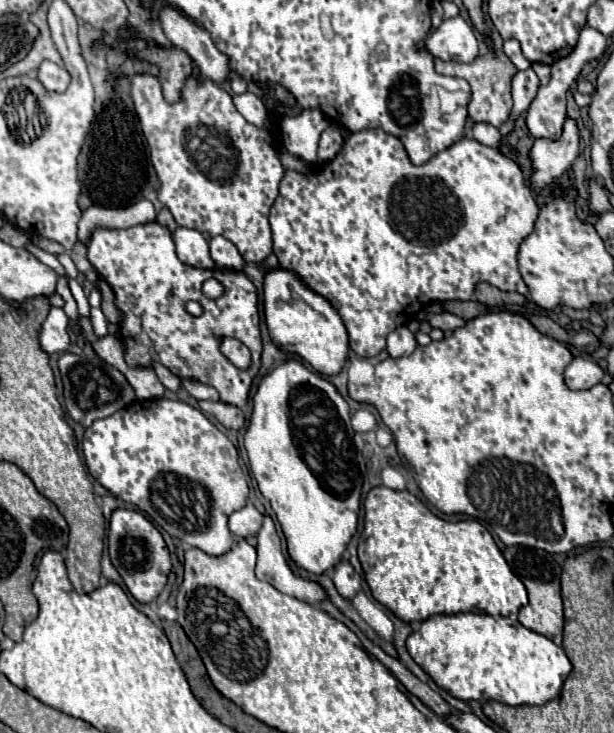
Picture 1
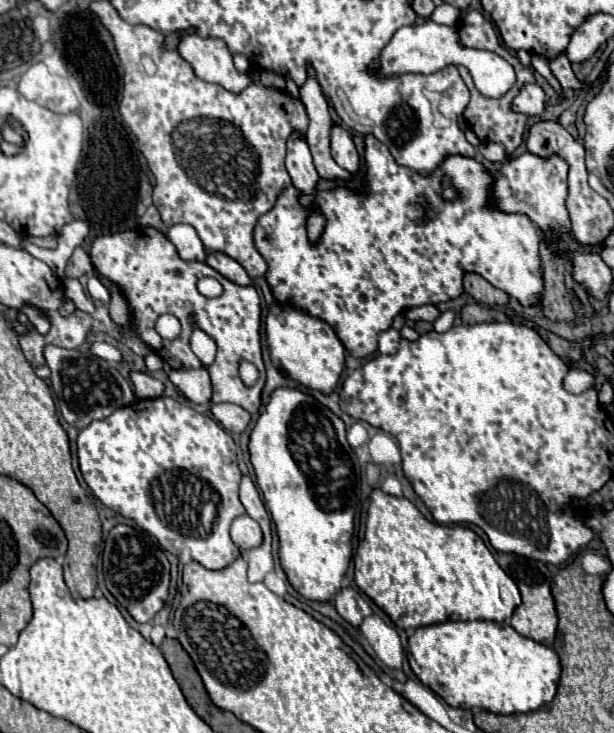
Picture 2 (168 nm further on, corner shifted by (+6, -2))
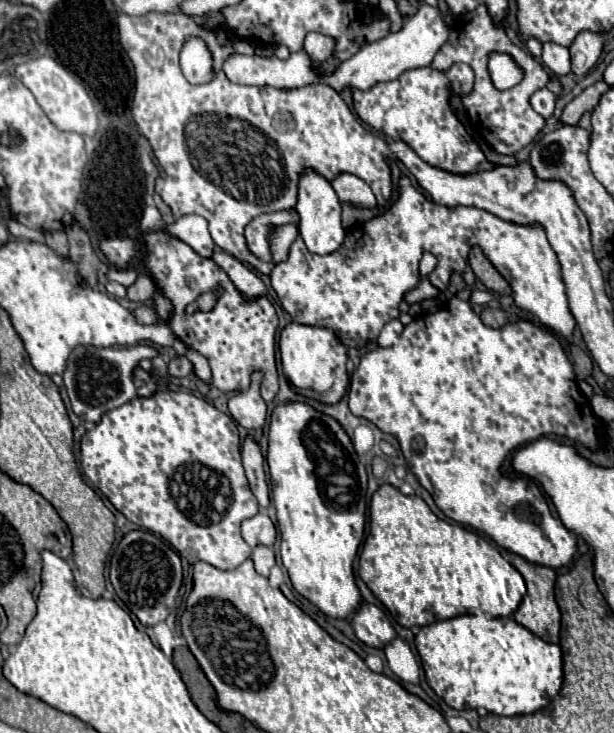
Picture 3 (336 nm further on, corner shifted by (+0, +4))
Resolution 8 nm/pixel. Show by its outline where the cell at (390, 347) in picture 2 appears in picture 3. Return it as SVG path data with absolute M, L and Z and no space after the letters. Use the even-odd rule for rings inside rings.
M391 320L391 322L387 322L385 328L381 330L381 334L379 334L379 338L377 338L377 344L379 344L379 346L391 346L391 344L397 342L397 338L401 336L401 332L403 332L403 324L401 324L399 320Z

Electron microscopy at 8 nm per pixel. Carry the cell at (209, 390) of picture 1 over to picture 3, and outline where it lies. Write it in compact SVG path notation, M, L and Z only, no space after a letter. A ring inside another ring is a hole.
M193 348L187 350L187 358L193 362L193 370L195 370L195 374L197 374L203 382L211 382L211 370L209 370L209 362L207 362L207 358L205 358L203 354L199 354L199 352L195 352Z

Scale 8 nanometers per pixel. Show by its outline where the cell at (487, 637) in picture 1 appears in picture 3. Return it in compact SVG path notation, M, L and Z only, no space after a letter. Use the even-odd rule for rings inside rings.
M463 614L423 626L415 646L433 692L455 710L485 708L499 716L533 714L561 690L563 660L557 644L543 642L509 618Z

